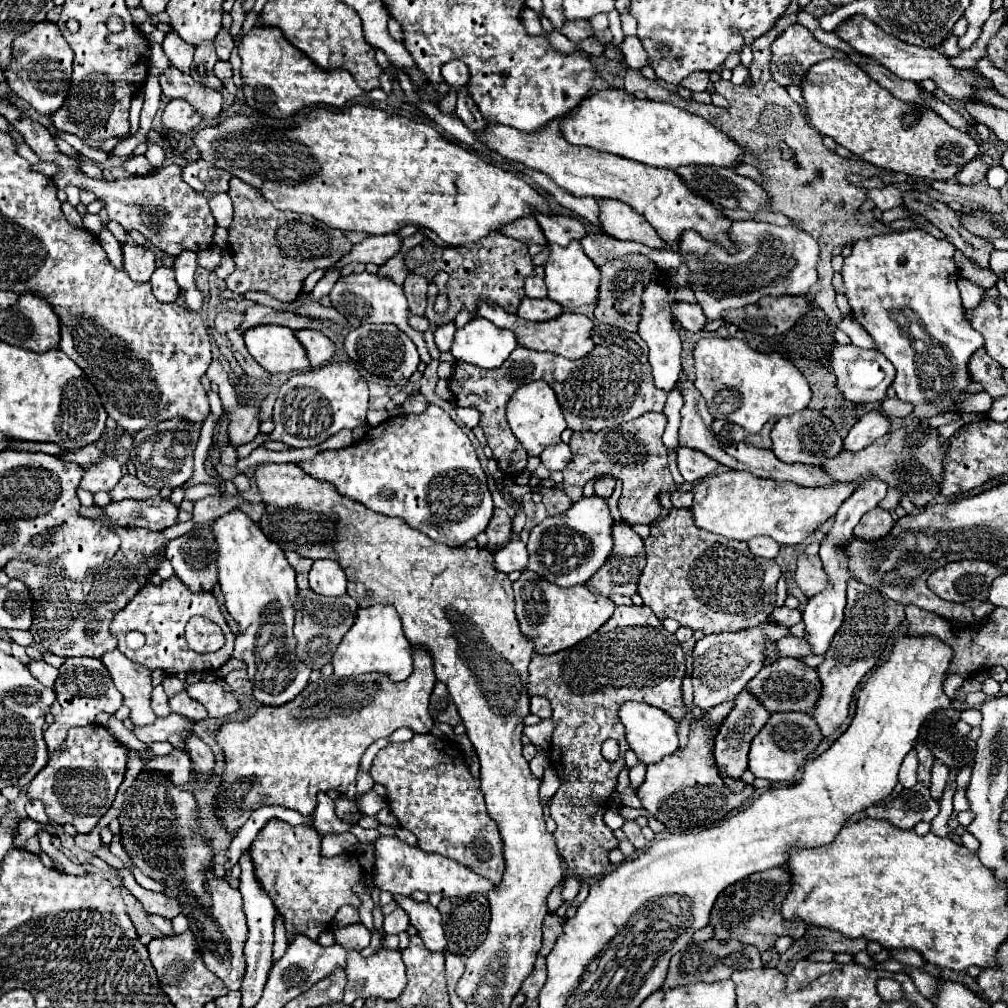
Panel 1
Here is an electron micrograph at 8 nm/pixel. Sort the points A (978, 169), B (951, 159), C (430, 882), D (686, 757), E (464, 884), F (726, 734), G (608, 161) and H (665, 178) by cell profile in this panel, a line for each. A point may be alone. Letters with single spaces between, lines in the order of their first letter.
A
B
C E
D
F
G H

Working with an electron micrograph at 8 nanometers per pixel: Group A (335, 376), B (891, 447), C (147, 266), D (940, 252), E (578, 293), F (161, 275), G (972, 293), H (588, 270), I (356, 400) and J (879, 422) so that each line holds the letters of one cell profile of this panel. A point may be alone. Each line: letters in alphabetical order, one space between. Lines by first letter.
A I
B
C
D
E H
F
G
J

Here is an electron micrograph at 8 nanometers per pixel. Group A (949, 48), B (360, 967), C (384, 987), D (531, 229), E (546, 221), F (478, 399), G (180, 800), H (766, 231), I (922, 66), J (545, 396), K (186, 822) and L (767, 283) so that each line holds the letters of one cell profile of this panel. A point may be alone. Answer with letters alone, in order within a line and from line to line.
A
B C
D
E
F
G K
H L
I
J

